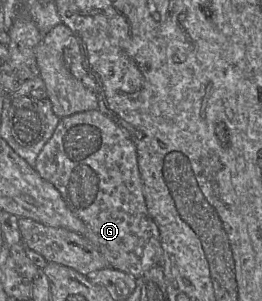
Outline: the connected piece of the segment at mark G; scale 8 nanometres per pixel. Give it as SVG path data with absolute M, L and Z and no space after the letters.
M98 109L62 118L37 156L34 169L44 180L54 185L68 208L84 223L84 236L102 254L109 267L140 277L152 266L161 265L159 230L148 213L136 147L125 129Z

